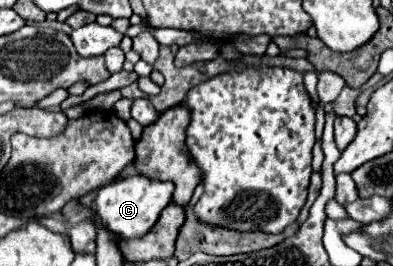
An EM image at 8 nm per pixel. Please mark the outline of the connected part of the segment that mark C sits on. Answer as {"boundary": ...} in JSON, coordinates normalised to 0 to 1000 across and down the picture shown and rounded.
{"boundary":[[[338,654],[252,707],[242,737],[242,797],[277,872],[293,872],[308,895],[359,895],[389,857],[410,789],[435,759],[440,707],[440,684],[410,684],[364,654]]]}

